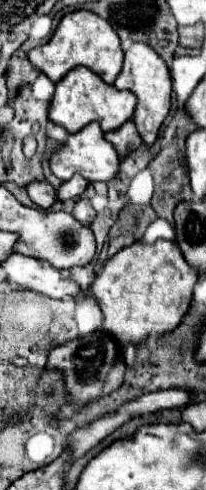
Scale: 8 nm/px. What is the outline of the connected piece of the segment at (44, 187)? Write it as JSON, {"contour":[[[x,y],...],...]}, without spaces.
{"contour":[[[36,181],[36,183],[30,183],[30,185],[26,187],[26,191],[28,191],[32,203],[38,205],[40,209],[50,209],[50,207],[58,201],[56,191],[54,191],[54,187],[52,187],[48,181]]]}

